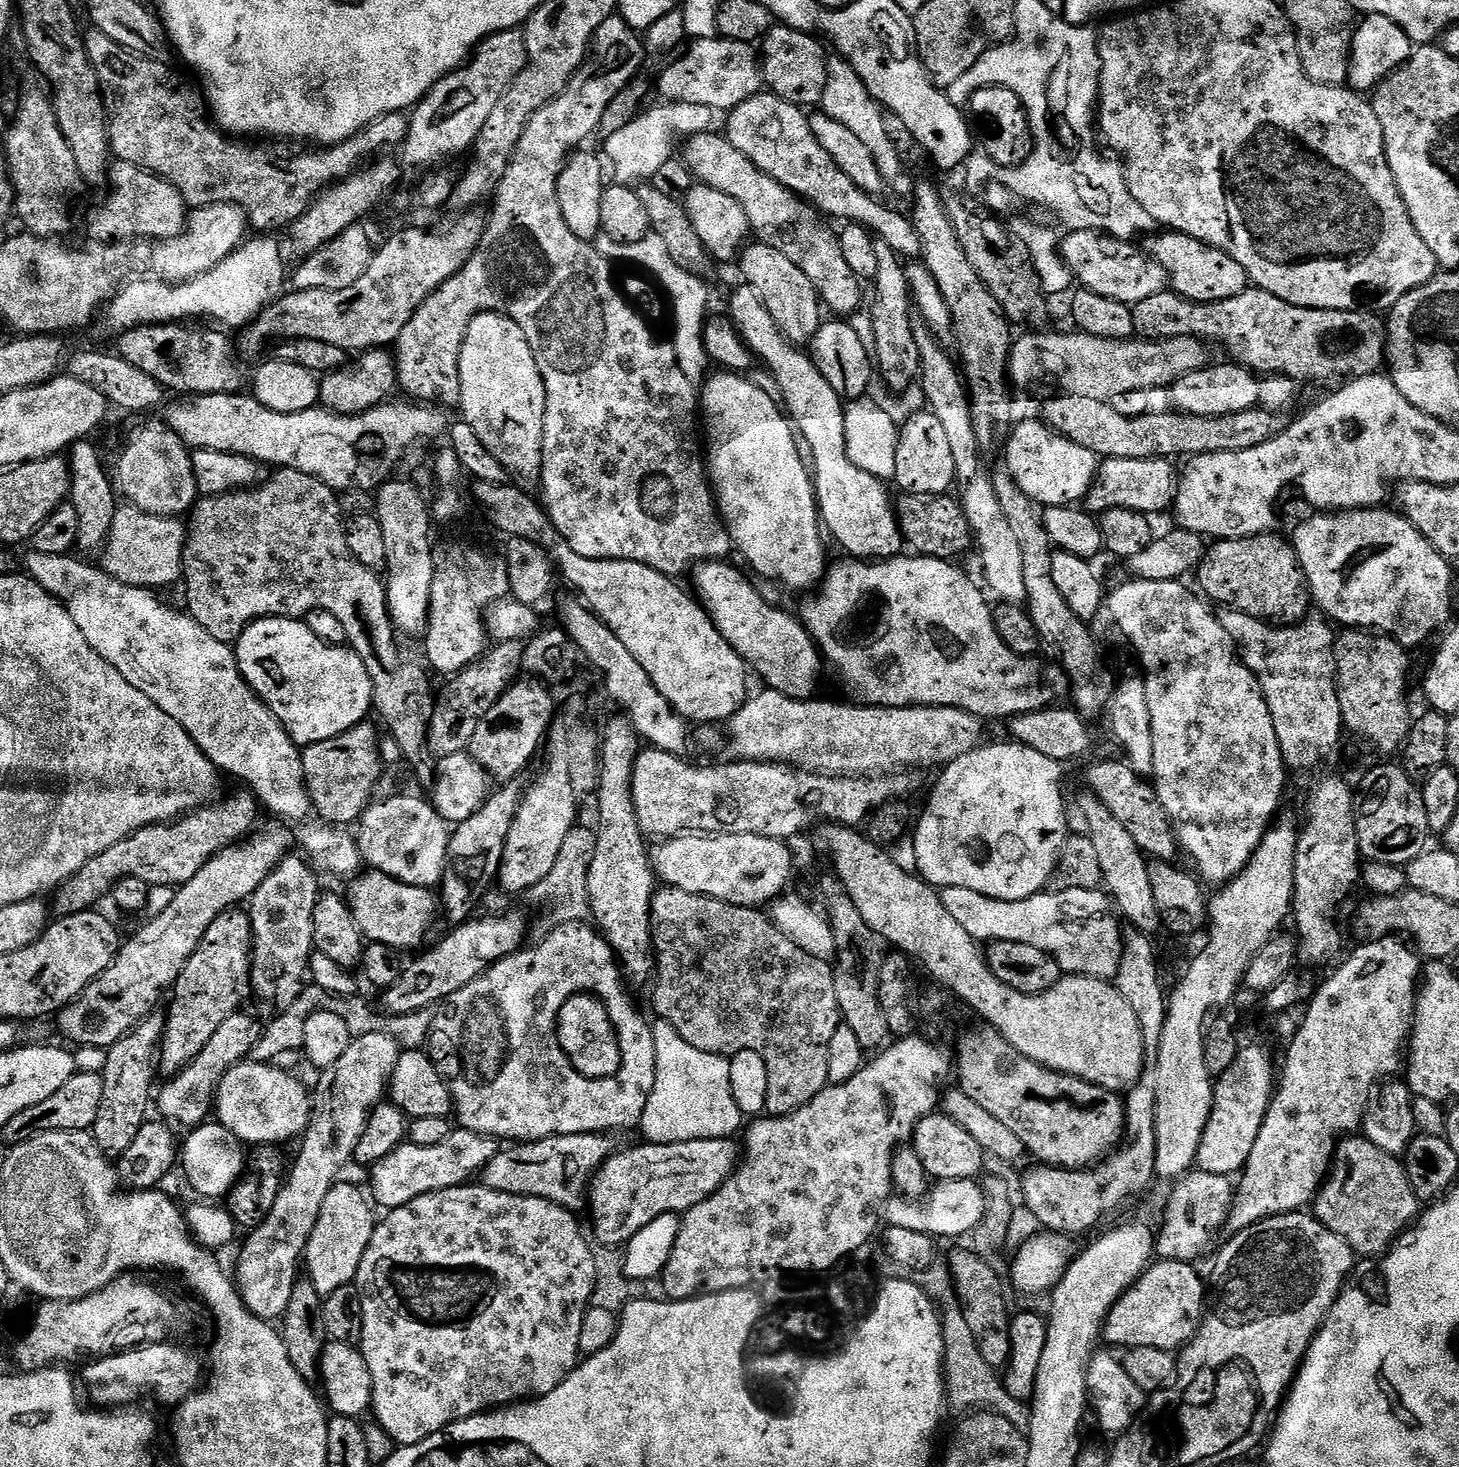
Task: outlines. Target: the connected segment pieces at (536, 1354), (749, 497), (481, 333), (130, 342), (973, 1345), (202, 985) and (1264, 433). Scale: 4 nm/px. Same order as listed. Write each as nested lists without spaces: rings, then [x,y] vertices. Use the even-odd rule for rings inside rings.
[[[461,1186],[422,1194],[422,1198],[414,1198],[414,1202],[406,1202],[406,1206],[391,1209],[385,1215],[388,1217],[385,1220],[383,1217],[377,1223],[370,1238],[370,1246],[366,1246],[366,1254],[362,1254],[360,1269],[354,1281],[362,1302],[362,1334],[358,1347],[372,1378],[370,1412],[376,1415],[373,1416],[375,1423],[386,1430],[386,1434],[390,1434],[398,1446],[422,1442],[456,1421],[479,1416],[485,1410],[499,1410],[550,1394],[562,1386],[562,1382],[566,1382],[568,1375],[582,1359],[579,1339],[582,1337],[584,1316],[592,1303],[596,1270],[592,1256],[593,1245],[584,1237],[577,1217],[553,1200],[543,1200],[537,1196],[515,1196],[483,1186],[472,1187]]]
[[[733,371],[717,372],[717,376],[707,377],[702,388],[702,428],[708,431],[706,475],[714,489],[718,515],[728,527],[735,551],[752,563],[758,575],[777,580],[784,588],[807,593],[823,581],[830,559],[824,553],[825,537],[816,506],[814,480],[805,457],[802,452],[800,457],[796,449],[793,425],[773,394],[764,392],[756,382],[744,380],[748,378]]]
[[[481,312],[475,316],[470,322],[468,328],[463,329],[462,350],[460,351],[460,361],[458,362],[458,374],[460,375],[460,403],[458,411],[461,412],[463,423],[470,426],[470,430],[474,430],[474,434],[478,434],[482,446],[486,446],[486,450],[490,450],[490,454],[494,454],[494,458],[498,458],[498,462],[508,472],[509,477],[517,485],[529,486],[535,485],[540,478],[542,470],[542,454],[544,453],[544,415],[546,414],[546,386],[542,382],[542,374],[538,370],[538,362],[534,362],[534,350],[530,350],[530,342],[526,342],[526,334],[522,334],[522,326],[518,326],[518,322],[514,322],[508,316],[503,316],[497,312]]]
[[[173,322],[170,324],[143,324],[142,326],[138,326],[137,328],[131,328],[130,330],[126,330],[125,332],[119,333],[118,340],[120,340],[120,348],[118,347],[118,354],[122,357],[126,362],[130,362],[130,366],[138,366],[138,370],[142,370],[144,374],[150,374],[153,376],[159,384],[163,385],[163,387],[169,392],[184,392],[180,394],[191,394],[193,397],[198,396],[209,396],[210,394],[222,394],[223,392],[231,392],[233,394],[239,393],[241,391],[240,388],[244,384],[244,372],[242,369],[236,365],[236,360],[238,361],[238,352],[234,347],[234,340],[232,340],[227,331],[217,330],[215,327],[212,328],[188,328],[192,326],[185,326],[180,322]]]
[[[943,1262],[931,1264],[927,1270],[919,1273],[918,1283],[940,1313],[940,1325],[944,1335],[944,1382],[947,1407],[951,1411],[953,1408],[954,1411],[960,1412],[959,1414],[964,1414],[969,1410],[995,1406],[1003,1415],[1016,1418],[1022,1408],[1021,1401],[1015,1400],[1004,1389],[997,1369],[990,1367],[986,1358],[982,1358],[982,1350],[978,1350],[978,1342],[974,1338],[974,1330],[970,1330],[970,1322],[966,1322],[966,1314],[960,1305],[949,1265]]]
[[[239,907],[226,910],[210,922],[210,930],[202,934],[194,954],[178,974],[172,1005],[164,1016],[164,1036],[160,1039],[158,1068],[171,1078],[182,1071],[198,1054],[206,1042],[214,1038],[218,1026],[235,1012],[245,1007],[244,999],[253,995],[252,990],[252,918]]]
[[[1067,394],[1048,401],[1044,406],[1043,423],[1070,442],[1090,450],[1098,458],[1138,458],[1139,460],[1170,460],[1176,456],[1191,458],[1202,454],[1222,454],[1238,450],[1254,450],[1262,442],[1270,442],[1286,427],[1283,415],[1266,412],[1257,406],[1229,416],[1185,416],[1175,410],[1162,414],[1123,417],[1111,403]]]

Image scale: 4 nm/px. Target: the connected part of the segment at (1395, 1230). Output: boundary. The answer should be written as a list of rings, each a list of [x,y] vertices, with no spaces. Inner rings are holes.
[[[1348,1134],[1337,1143],[1330,1171],[1324,1183],[1320,1185],[1320,1191],[1317,1192],[1314,1201],[1316,1221],[1326,1226],[1326,1230],[1334,1230],[1338,1238],[1342,1238],[1352,1247],[1357,1257],[1383,1257],[1384,1253],[1396,1243],[1400,1233],[1417,1219],[1421,1208],[1422,1202],[1416,1197],[1407,1167],[1395,1155],[1379,1149],[1364,1134]]]

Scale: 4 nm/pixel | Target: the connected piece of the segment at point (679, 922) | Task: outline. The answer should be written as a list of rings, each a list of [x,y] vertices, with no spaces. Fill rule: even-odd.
[[[667,886],[661,887],[659,891],[653,895],[652,898],[652,947],[654,949],[654,985],[656,989],[652,992],[652,1004],[656,1007],[656,1016],[661,1020],[667,1020],[668,1023],[673,1024],[678,1030],[678,1034],[682,1034],[682,1038],[686,1038],[686,1042],[690,1042],[690,1046],[694,1046],[698,1050],[706,1050],[710,1054],[718,1054],[725,1058],[731,1058],[739,1054],[742,1050],[754,1050],[760,1052],[762,1058],[766,1062],[766,1070],[770,1074],[770,1086],[768,1087],[768,1106],[766,1109],[767,1115],[770,1116],[785,1116],[790,1114],[794,1110],[798,1110],[802,1106],[806,1106],[806,1102],[810,1102],[814,1097],[820,1093],[823,1088],[828,1087],[828,1067],[830,1066],[830,1038],[834,1038],[836,1031],[840,1029],[842,1023],[842,1017],[840,1014],[840,1007],[838,1006],[838,994],[834,990],[834,978],[836,977],[833,965],[829,962],[821,960],[821,958],[814,958],[813,955],[808,954],[802,950],[801,946],[798,946],[792,941],[791,936],[788,935],[784,929],[780,928],[772,920],[771,915],[767,911],[758,908],[743,908],[742,906],[734,906],[733,904],[727,904],[721,900],[715,900],[709,896],[699,896],[698,894],[690,894],[686,890],[681,888],[670,888]]]

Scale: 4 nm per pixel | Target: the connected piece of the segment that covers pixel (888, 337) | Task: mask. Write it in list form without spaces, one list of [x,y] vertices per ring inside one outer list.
[[[874,239],[874,250],[878,253],[878,274],[874,281],[876,293],[872,296],[872,329],[874,330],[874,368],[884,379],[883,387],[899,394],[911,384],[917,383],[920,374],[920,351],[916,342],[914,323],[908,318],[913,313],[913,302],[908,291],[908,279],[904,273],[905,261],[897,256],[886,242]]]

